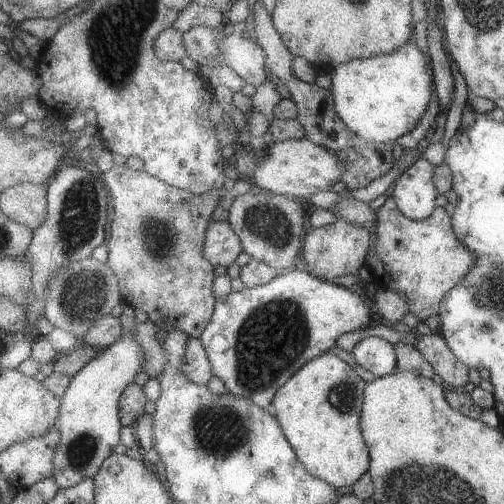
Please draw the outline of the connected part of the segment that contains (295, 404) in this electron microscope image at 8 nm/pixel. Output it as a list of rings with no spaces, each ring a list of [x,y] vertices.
[[[324,353],[307,362],[284,386],[281,386],[272,403],[276,411],[276,420],[305,469],[317,479],[337,489],[353,487],[370,468],[371,454],[367,443],[364,442],[360,426],[367,386],[365,380],[353,370],[353,366],[349,366],[335,354]]]

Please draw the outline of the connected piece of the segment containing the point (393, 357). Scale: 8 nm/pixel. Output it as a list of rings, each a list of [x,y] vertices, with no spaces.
[[[367,337],[352,350],[356,363],[375,377],[385,377],[398,371],[396,346],[383,338]]]

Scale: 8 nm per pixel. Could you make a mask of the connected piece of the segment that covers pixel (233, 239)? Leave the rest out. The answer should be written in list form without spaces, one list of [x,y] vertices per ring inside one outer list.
[[[229,220],[222,222],[211,222],[206,244],[204,247],[204,258],[215,267],[228,267],[244,252],[241,240],[233,231]]]

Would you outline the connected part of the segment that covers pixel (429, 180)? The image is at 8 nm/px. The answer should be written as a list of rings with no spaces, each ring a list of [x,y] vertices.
[[[421,156],[408,170],[405,170],[389,192],[401,212],[408,218],[424,220],[436,210],[436,167]]]

